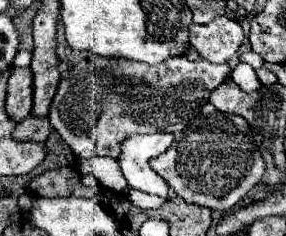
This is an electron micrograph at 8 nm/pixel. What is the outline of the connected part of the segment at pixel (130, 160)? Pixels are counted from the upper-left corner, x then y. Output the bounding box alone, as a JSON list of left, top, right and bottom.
[118,133,174,199]

